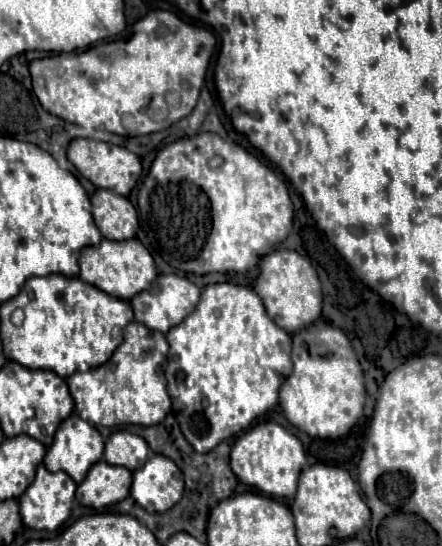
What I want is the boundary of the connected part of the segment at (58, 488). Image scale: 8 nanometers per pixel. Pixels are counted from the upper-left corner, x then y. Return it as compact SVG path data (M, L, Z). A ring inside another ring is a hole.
M44 464L38 466L34 482L24 490L20 496L20 510L24 504L24 524L34 530L56 530L62 526L62 522L70 516L72 502L74 502L76 482L66 472L50 472Z

